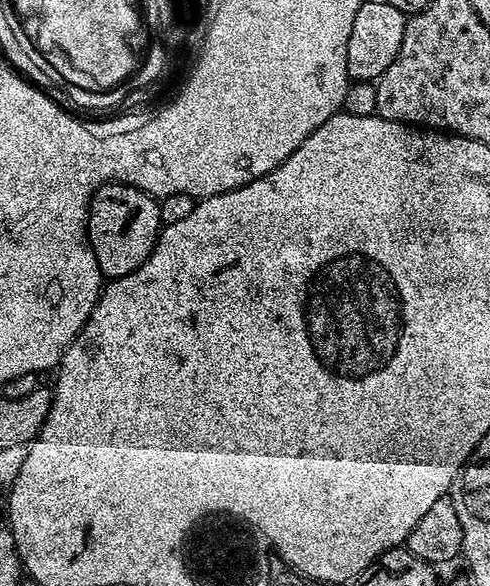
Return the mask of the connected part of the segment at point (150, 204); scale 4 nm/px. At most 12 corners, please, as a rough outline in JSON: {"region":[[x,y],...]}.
{"region":[[127,184],[94,191],[86,237],[103,277],[154,253],[159,201]]}

